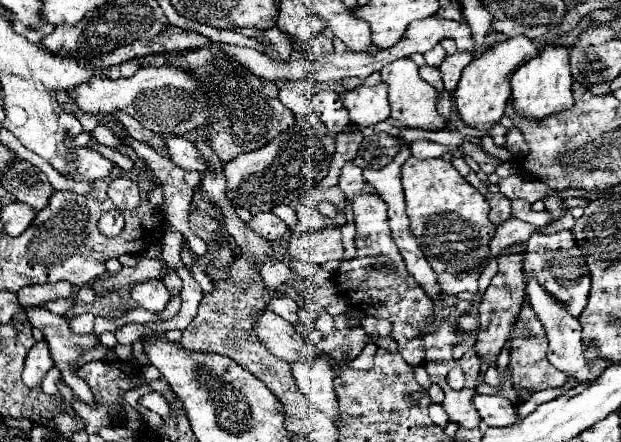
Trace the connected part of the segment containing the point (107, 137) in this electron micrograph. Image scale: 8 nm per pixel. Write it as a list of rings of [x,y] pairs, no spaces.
[[[97,126],[91,134],[93,134],[93,138],[95,138],[99,144],[105,144],[105,146],[111,146],[111,148],[119,148],[119,146],[123,146],[121,140],[119,140],[113,132],[109,132],[107,126]]]

